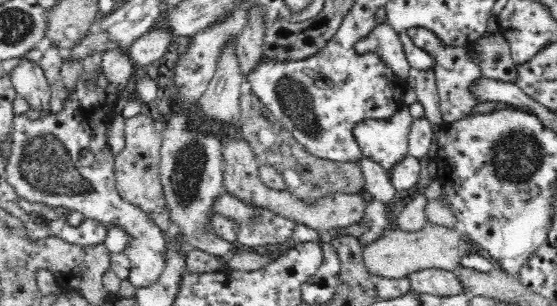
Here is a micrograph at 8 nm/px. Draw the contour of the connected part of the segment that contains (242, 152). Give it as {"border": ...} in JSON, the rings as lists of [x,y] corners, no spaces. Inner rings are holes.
{"border":[[[232,140],[223,145],[223,191],[240,199],[242,203],[250,207],[268,209],[272,213],[282,215],[292,220],[298,226],[306,226],[314,230],[317,234],[330,232],[334,229],[342,229],[362,222],[365,215],[366,203],[360,195],[356,193],[328,194],[318,200],[305,202],[301,198],[294,196],[287,188],[276,190],[268,188],[259,177],[259,166],[252,148],[244,140]]]}

